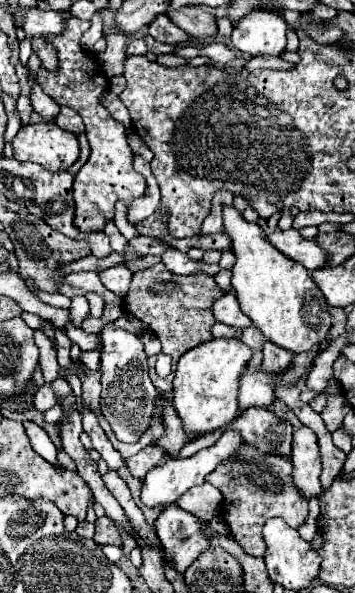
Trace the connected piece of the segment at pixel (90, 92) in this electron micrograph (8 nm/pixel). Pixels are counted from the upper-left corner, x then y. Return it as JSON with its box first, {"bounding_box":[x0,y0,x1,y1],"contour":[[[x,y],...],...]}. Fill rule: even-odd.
{"bounding_box":[39,19,147,233],"contour":[[[67,19],[65,31],[59,37],[51,37],[51,43],[59,51],[59,71],[47,71],[45,67],[39,69],[39,85],[43,91],[57,103],[67,105],[73,111],[77,111],[85,123],[85,135],[91,145],[91,157],[89,161],[79,169],[75,175],[73,185],[73,199],[75,199],[75,227],[83,233],[91,231],[103,231],[107,221],[113,221],[115,217],[115,203],[123,201],[125,205],[131,205],[131,201],[143,197],[147,193],[147,183],[141,173],[133,169],[133,153],[125,137],[125,129],[119,121],[113,121],[113,117],[107,113],[107,109],[101,107],[99,97],[107,91],[109,83],[107,77],[97,61],[97,57],[81,47],[81,35],[91,27],[89,21],[81,19]]]}

